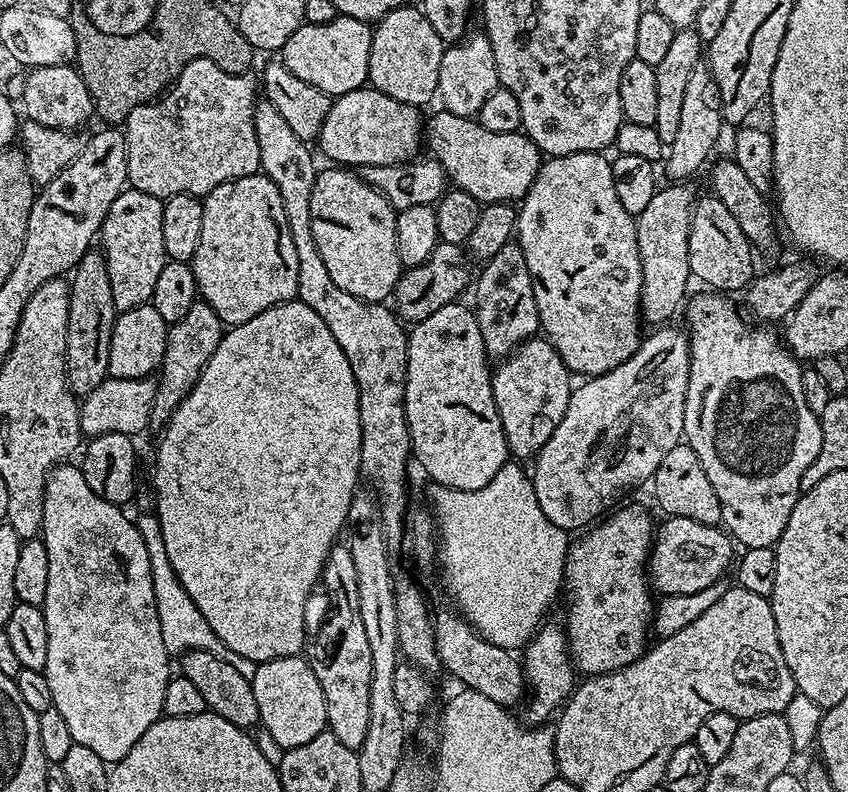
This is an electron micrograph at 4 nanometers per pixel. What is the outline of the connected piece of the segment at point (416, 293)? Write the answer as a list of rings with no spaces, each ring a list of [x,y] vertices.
[[[439,243],[436,245],[432,256],[426,262],[422,262],[413,268],[404,268],[401,271],[396,288],[391,294],[391,299],[396,300],[394,311],[401,321],[415,322],[430,318],[442,306],[457,303],[464,292],[464,287],[469,287],[470,276],[468,280],[468,264],[464,261],[466,252],[461,245]]]

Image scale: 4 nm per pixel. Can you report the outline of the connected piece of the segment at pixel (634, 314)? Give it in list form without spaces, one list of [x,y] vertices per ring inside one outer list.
[[[583,152],[582,154],[566,154],[545,159],[540,165],[538,174],[530,186],[530,190],[519,201],[516,214],[515,239],[518,241],[522,254],[526,254],[526,270],[530,270],[530,278],[534,286],[534,298],[538,302],[540,326],[552,349],[559,354],[562,362],[568,367],[569,373],[580,378],[601,376],[614,366],[626,362],[640,348],[642,339],[642,313],[640,311],[640,291],[642,290],[642,262],[638,254],[638,238],[636,237],[636,221],[618,202],[618,193],[614,191],[614,174],[612,160],[599,152]]]

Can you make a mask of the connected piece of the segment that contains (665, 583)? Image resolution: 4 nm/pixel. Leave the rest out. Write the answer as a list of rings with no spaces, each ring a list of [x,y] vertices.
[[[667,517],[665,524],[655,529],[652,541],[652,554],[648,558],[648,575],[650,584],[660,596],[685,596],[686,594],[698,594],[698,590],[706,590],[715,580],[725,575],[728,563],[732,560],[732,548],[734,541],[723,527],[714,524],[694,522],[694,518]]]

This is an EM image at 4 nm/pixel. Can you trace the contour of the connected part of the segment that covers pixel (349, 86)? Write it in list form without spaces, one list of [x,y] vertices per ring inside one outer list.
[[[339,14],[334,18],[334,22],[306,22],[298,30],[294,30],[294,34],[290,34],[290,42],[286,42],[282,49],[282,62],[294,78],[302,78],[302,82],[318,86],[318,90],[330,97],[353,92],[369,83],[372,29],[373,25],[367,20],[355,20]]]

